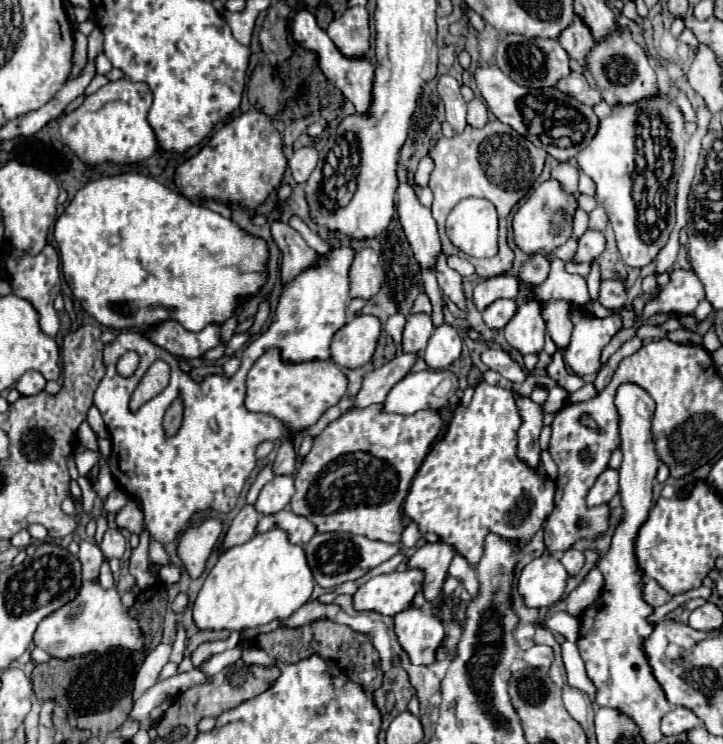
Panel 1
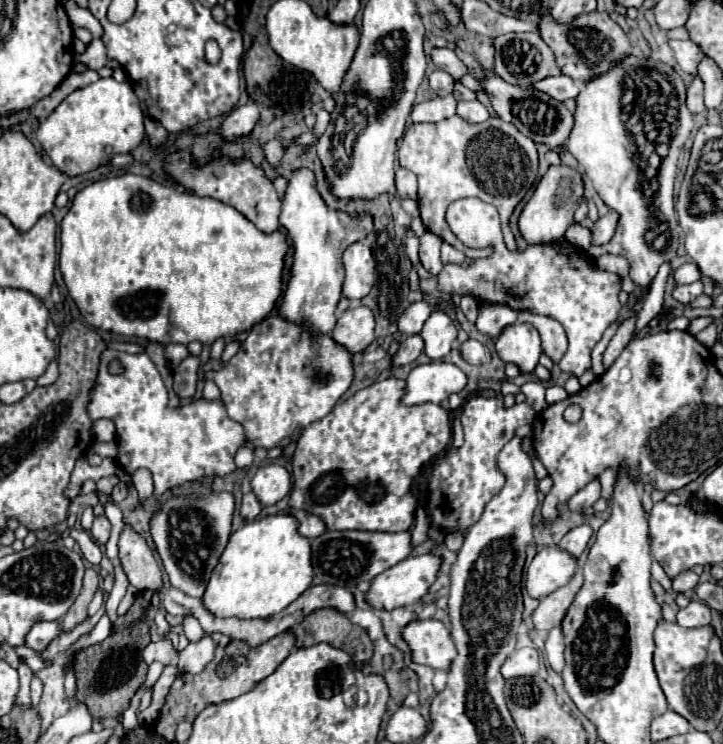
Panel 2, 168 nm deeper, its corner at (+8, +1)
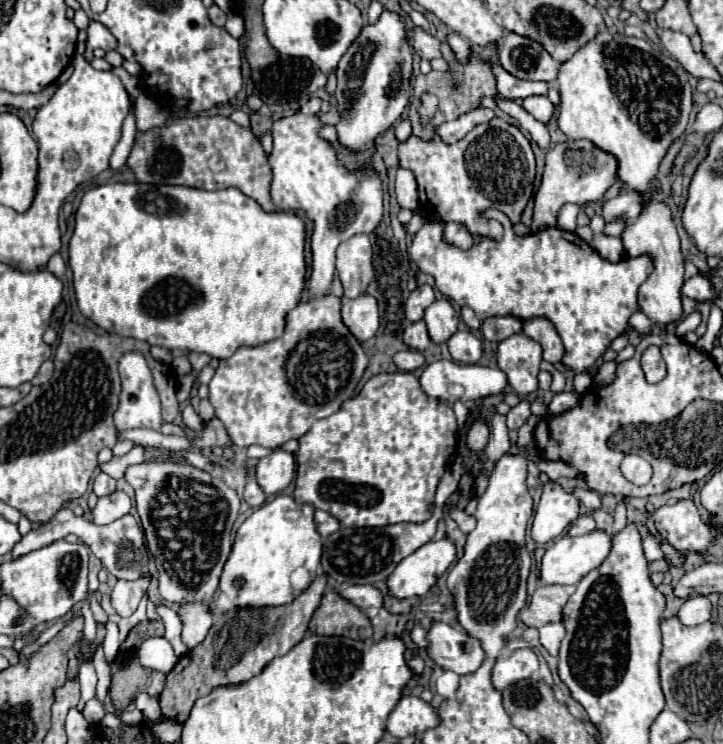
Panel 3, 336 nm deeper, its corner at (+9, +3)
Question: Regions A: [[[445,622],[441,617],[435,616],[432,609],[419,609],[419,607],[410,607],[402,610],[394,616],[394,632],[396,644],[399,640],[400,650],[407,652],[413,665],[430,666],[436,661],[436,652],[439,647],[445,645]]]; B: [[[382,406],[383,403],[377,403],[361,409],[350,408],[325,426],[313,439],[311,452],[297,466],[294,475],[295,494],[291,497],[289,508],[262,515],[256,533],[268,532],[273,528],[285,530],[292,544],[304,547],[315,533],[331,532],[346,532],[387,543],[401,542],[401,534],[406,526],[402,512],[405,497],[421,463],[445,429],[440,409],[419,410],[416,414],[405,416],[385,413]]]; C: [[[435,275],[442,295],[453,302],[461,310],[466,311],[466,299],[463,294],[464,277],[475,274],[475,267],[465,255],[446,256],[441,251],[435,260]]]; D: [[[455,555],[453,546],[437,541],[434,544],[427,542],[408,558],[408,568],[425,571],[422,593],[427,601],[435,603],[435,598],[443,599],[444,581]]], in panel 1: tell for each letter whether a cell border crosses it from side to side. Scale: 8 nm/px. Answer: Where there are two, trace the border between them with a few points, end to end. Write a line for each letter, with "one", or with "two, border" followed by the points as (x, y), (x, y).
A: one
B: two, border (288, 508), (306, 517), (318, 532)
C: two, border (448, 256), (445, 259), (446, 263), (463, 277)
D: one

